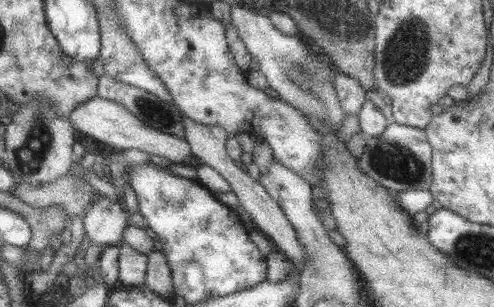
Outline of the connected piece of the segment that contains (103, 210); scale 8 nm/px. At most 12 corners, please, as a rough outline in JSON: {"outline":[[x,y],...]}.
{"outline":[[106,197],[83,216],[83,243],[121,241],[128,211]]}

